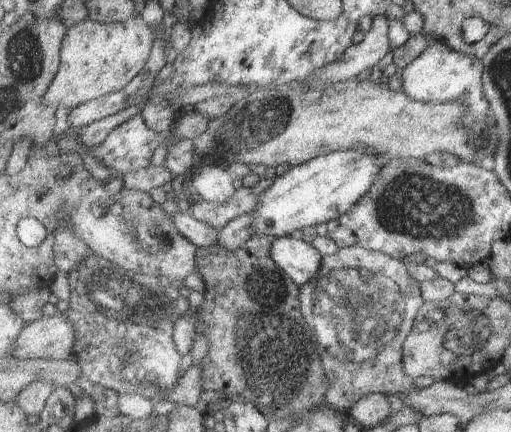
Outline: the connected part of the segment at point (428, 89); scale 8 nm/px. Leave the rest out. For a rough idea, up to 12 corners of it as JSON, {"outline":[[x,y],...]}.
{"outline":[[436,40],[403,69],[419,101],[460,100],[462,125],[487,134],[494,116],[485,64]]}

